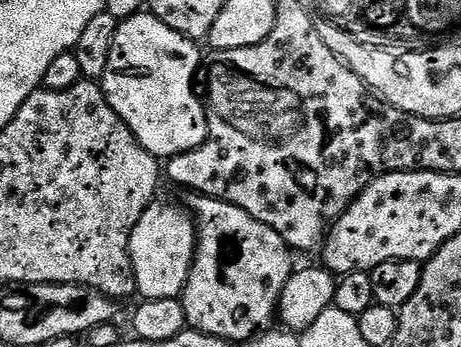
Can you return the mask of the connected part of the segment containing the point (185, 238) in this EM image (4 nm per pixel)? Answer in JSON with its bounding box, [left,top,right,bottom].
[130,202,196,300]

